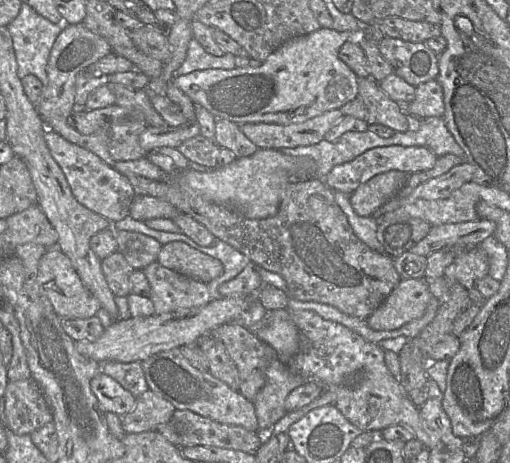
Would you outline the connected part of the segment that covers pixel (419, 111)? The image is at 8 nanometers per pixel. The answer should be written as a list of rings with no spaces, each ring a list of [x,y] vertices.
[[[430,80],[416,87],[415,98],[408,105],[402,105],[408,116],[421,119],[443,117],[443,89],[440,83]]]

